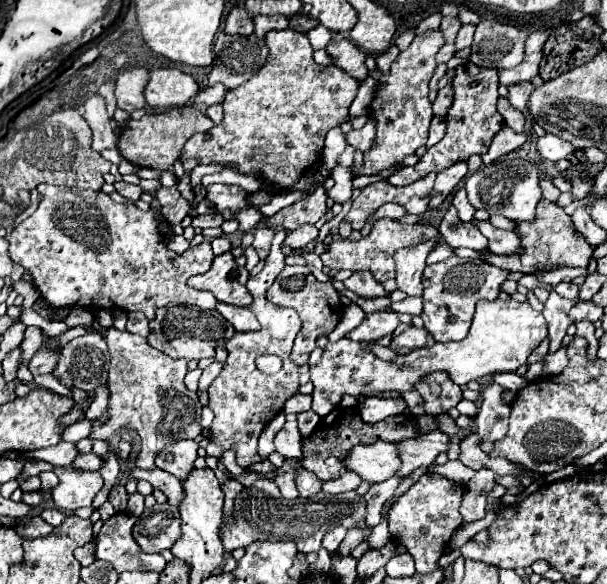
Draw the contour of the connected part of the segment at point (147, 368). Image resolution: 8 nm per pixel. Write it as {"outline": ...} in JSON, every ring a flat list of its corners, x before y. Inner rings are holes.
{"outline":[[108,328,108,334,106,334,106,340,108,340,108,348,110,348,110,380,108,380,108,388,110,388,110,406,108,406,108,412,110,412,110,420,108,420,108,422,106,422,106,424,98,424,98,422,94,422,94,432,92,432,92,436,90,436,90,438,84,438,84,440,80,440,80,442,78,442,78,444,76,444,76,448,78,448,78,452,90,452,90,450,92,450,92,440,104,440,104,441,106,441,106,440,108,440,108,439,109,439,109,438,110,438,110,437,111,437,111,436,113,436,113,434,114,434,114,433,115,433,115,434,116,434,116,433,118,433,118,432,119,432,119,431,120,431,120,430,121,430,121,429,122,429,122,428,128,428,128,430,134,430,134,432,136,432,136,434,138,434,138,436,140,436,140,438,142,438,142,450,140,450,140,456,138,456,138,460,136,460,136,466,140,466,140,468,144,468,144,470,150,470,150,468,154,468,154,458,156,458,156,452,160,452,160,448,164,448,164,444,168,444,168,442,170,442,170,440,178,440,178,438,180,438,180,436,188,436,188,438,196,438,196,436,198,436,198,434,200,434,200,432,202,432,202,428,200,428,200,424,198,424,198,420,200,420,200,416,202,416,202,404,200,404,200,400,198,400,198,394,196,394,196,392,192,392,192,390,188,390,188,388,186,388,186,384,184,384,184,376,186,376,186,372,188,372,188,368,186,368,186,360,184,360,184,358,180,358,180,360,172,360,172,358,168,358,168,356,164,356,164,354,162,354,162,352,156,352,156,350,154,350,154,348,152,348,152,346,150,346,150,344,148,344,148,342,146,342,146,338,144,338,144,336,138,336,138,334,130,334,130,332,118,332,118,330,116,330,116,328],[144,420,158,420,158,422,156,422,156,424,152,424,152,426,148,426,148,428,146,428,146,430,148,430,148,434,144,434],[164,428,172,428,172,430,176,430,176,432,178,432,178,434,176,434,176,436,178,436,178,438,168,438,168,436,166,436,166,434,164,434]]}

